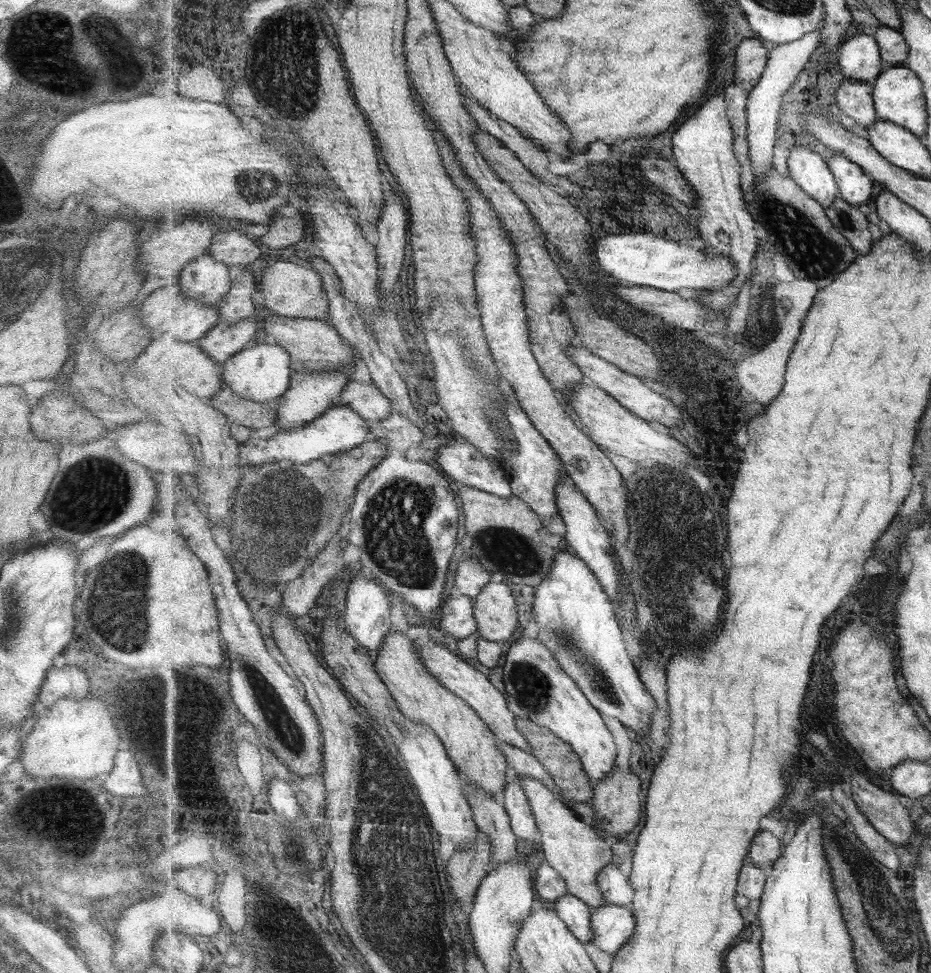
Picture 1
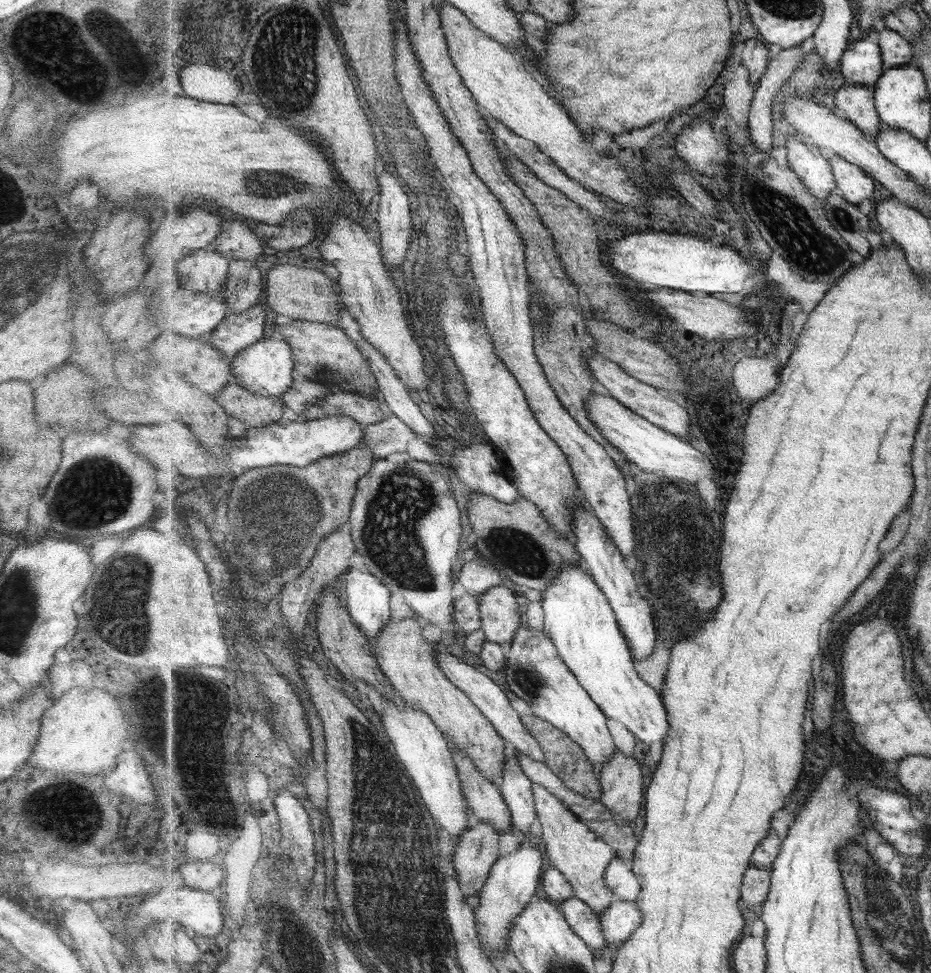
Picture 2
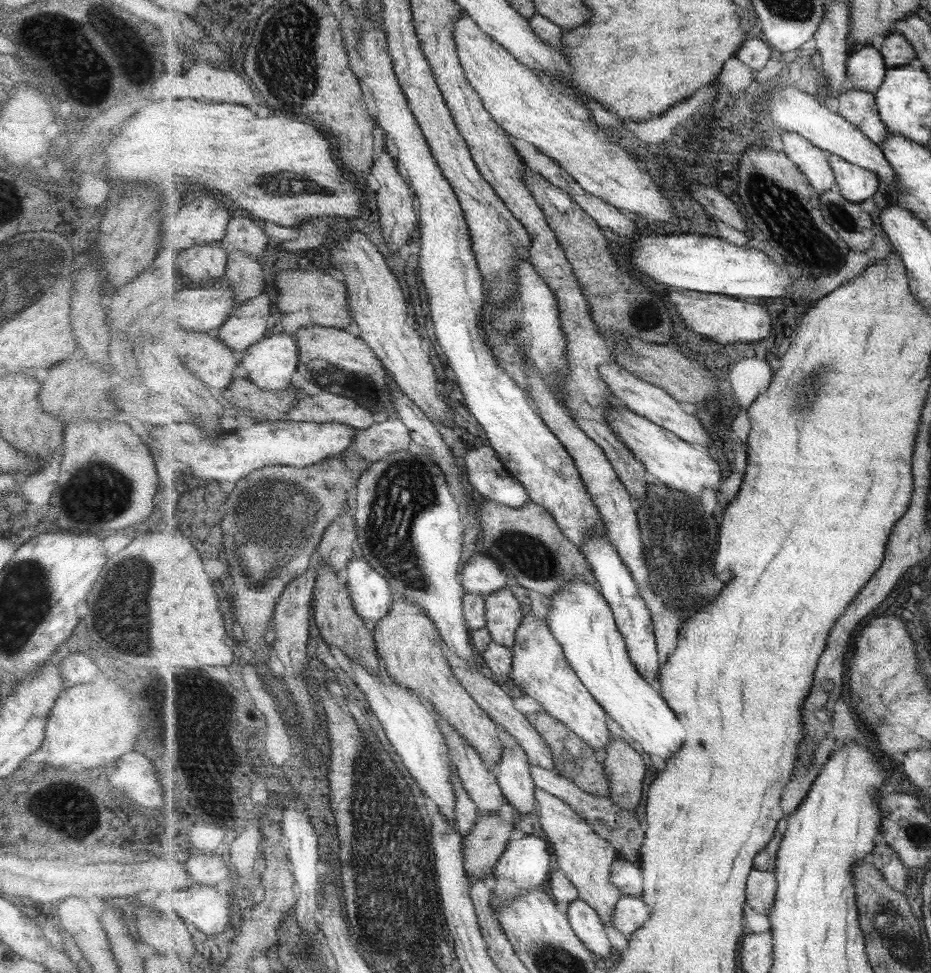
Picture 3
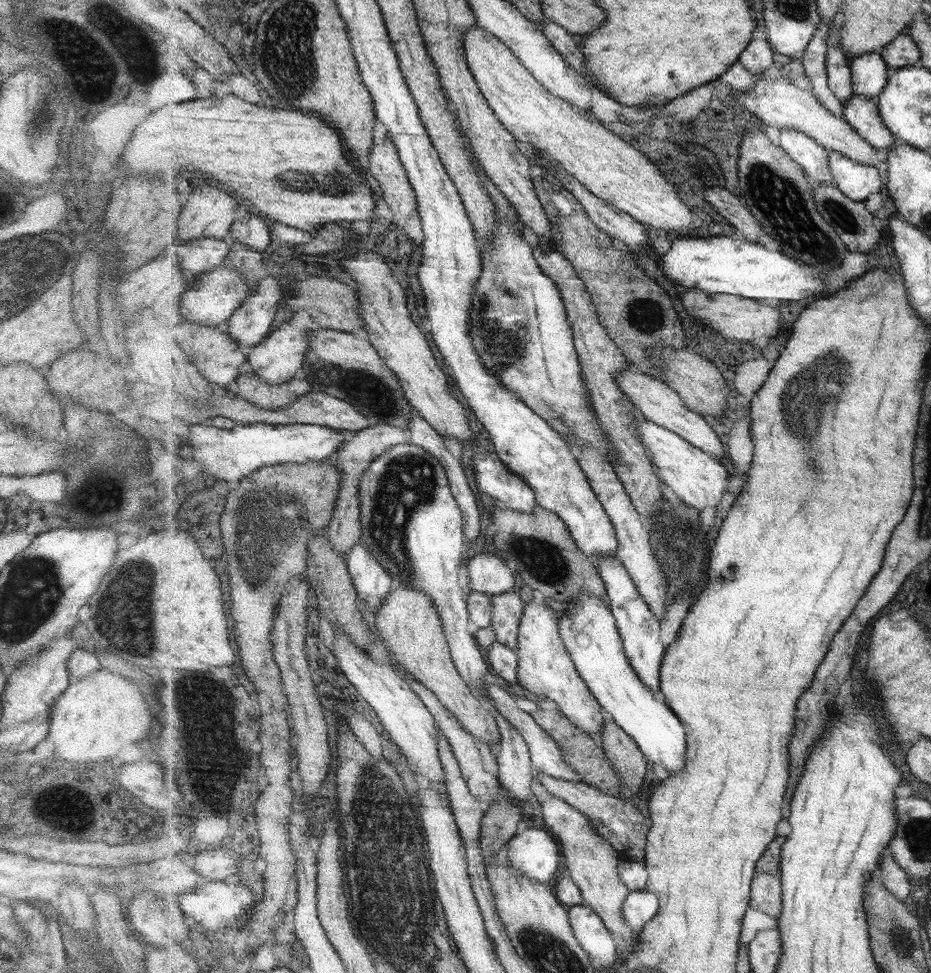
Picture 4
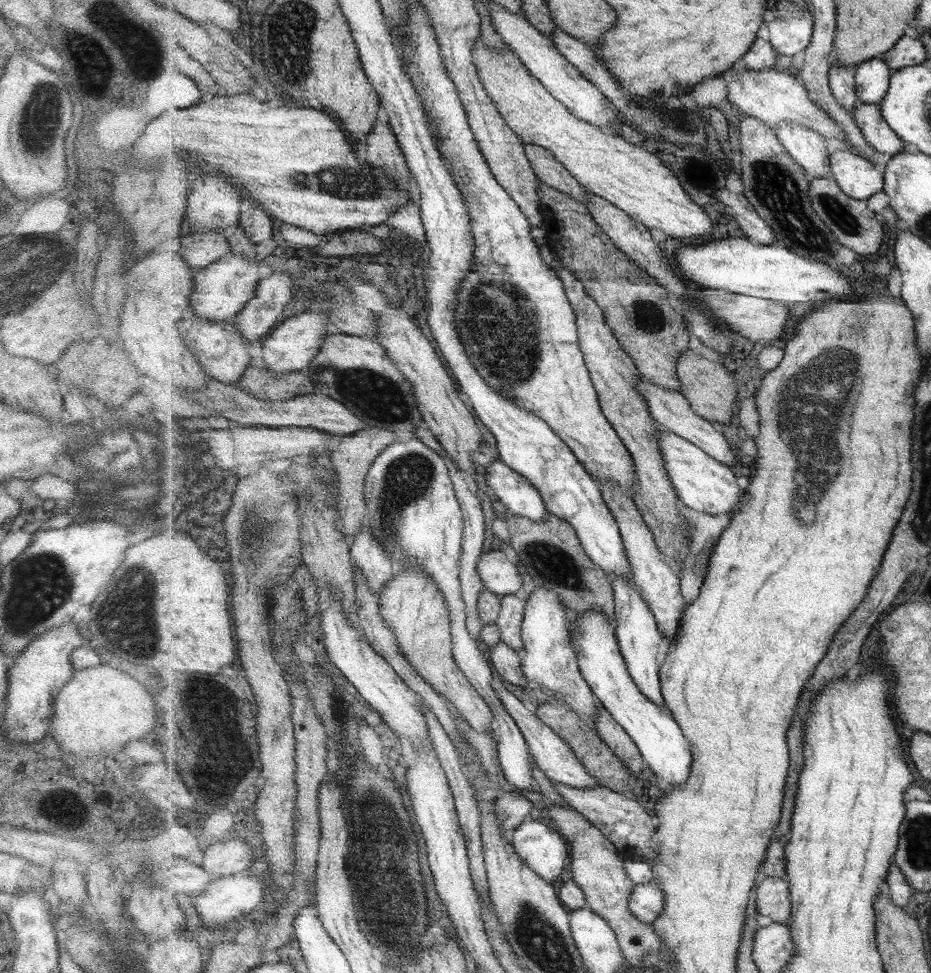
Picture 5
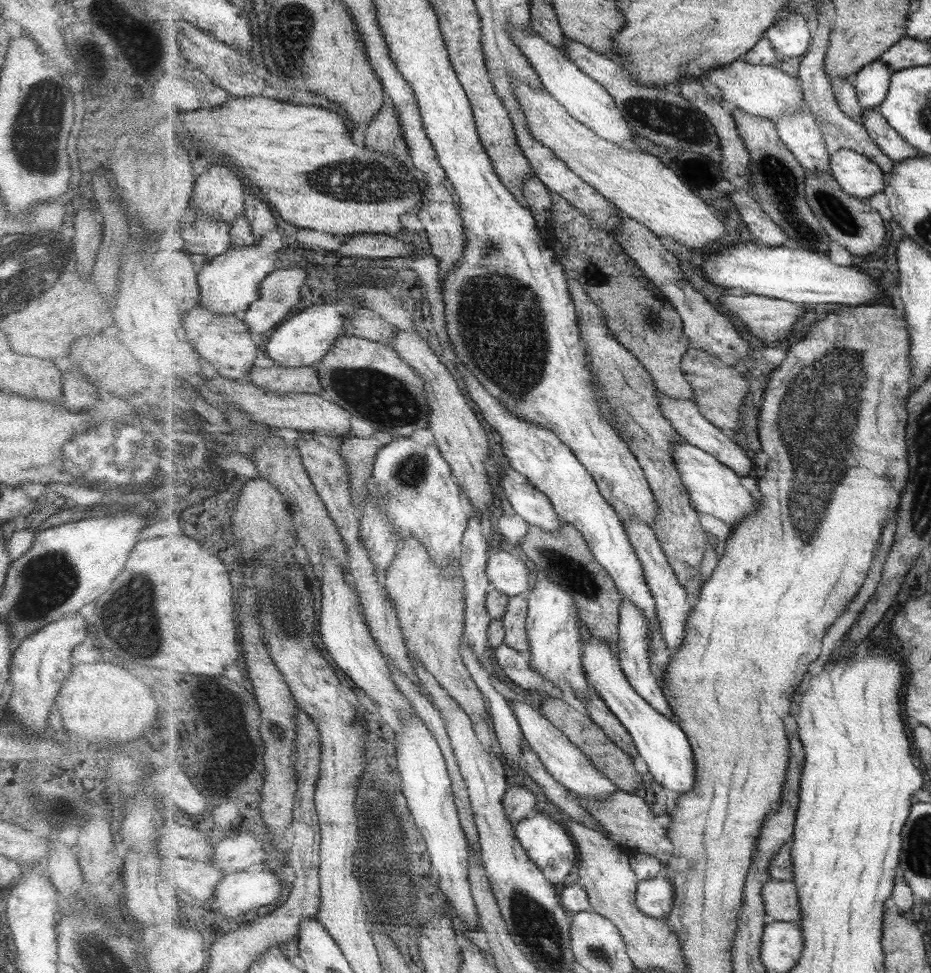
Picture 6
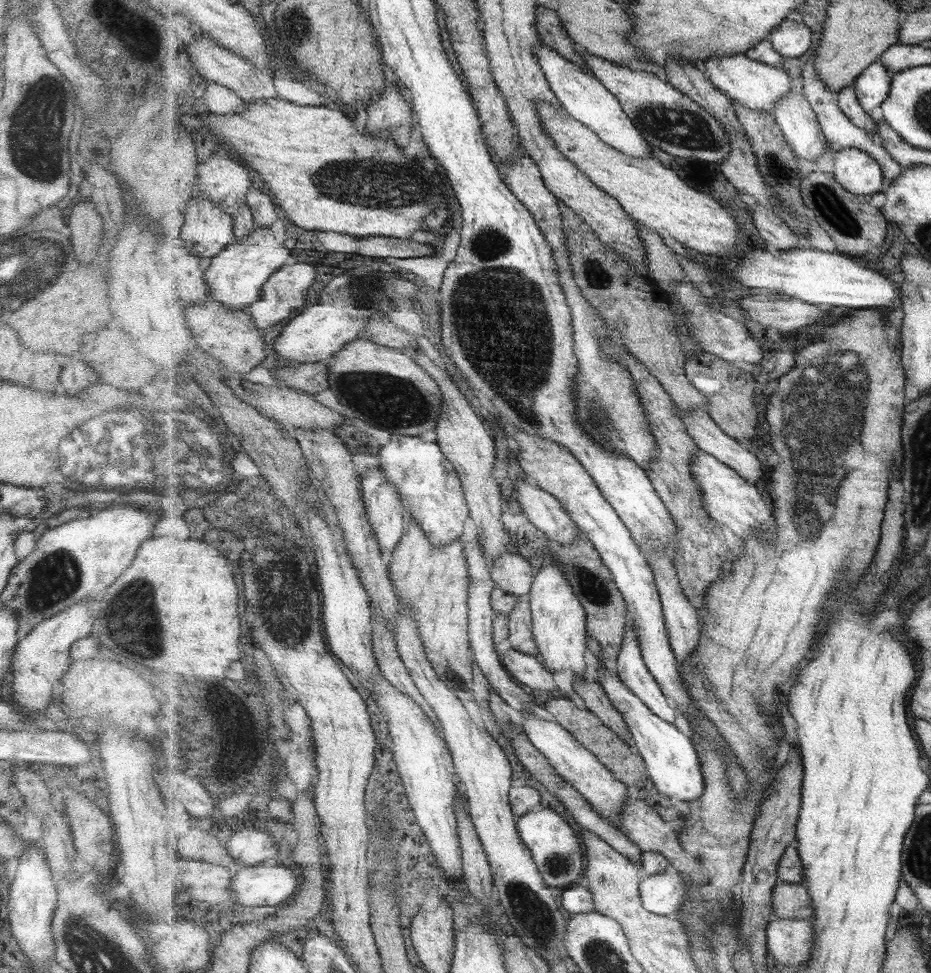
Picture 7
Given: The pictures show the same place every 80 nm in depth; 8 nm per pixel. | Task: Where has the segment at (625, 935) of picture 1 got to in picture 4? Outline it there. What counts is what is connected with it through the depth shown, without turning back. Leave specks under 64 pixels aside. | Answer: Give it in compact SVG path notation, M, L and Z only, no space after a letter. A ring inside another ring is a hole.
M648 890L631 891L623 903L623 916L627 924L640 932L659 912L659 899Z

